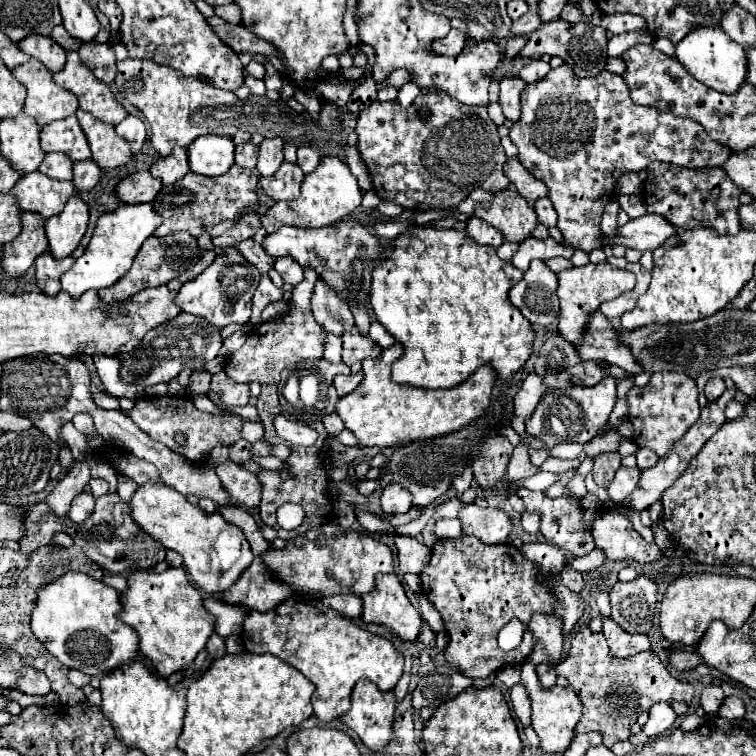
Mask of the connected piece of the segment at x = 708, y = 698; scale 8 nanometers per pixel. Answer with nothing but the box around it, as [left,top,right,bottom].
[700,687,724,713]

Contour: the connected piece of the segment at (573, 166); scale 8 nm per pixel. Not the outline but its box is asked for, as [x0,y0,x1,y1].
[510,63,730,253]

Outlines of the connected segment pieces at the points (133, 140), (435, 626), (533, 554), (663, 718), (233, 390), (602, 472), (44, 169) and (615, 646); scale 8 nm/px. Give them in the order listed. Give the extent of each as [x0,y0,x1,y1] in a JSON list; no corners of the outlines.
[[116,115,146,155],[420,597,444,633],[522,541,566,579],[642,703,676,737],[208,371,250,405],[592,453,622,487],[38,153,72,179],[600,615,650,657]]

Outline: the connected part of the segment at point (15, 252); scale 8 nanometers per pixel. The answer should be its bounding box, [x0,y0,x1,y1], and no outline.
[2,213,48,279]

